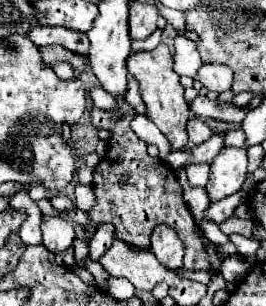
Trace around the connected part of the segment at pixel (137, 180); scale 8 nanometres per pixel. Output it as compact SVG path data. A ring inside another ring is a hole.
M116 96L116 110L100 110L96 106L92 106L90 110L92 114L92 124L96 128L104 128L110 132L110 140L108 140L108 152L104 156L104 160L94 168L94 180L92 180L92 188L94 188L94 196L96 196L96 204L88 210L88 218L90 218L90 224L84 226L86 230L86 236L92 238L96 228L100 224L114 224L114 236L122 242L126 242L128 246L136 248L136 250L146 250L150 248L150 234L152 230L158 226L158 224L166 224L170 226L178 238L184 242L184 268L190 268L190 270L210 270L214 272L218 266L220 266L220 256L214 252L214 244L208 242L208 238L204 238L204 234L200 232L200 228L196 226L186 202L182 200L182 186L174 174L172 168L168 168L160 158L152 158L148 156L146 152L146 142L140 140L132 128L130 128L130 122L132 118L136 116L136 110L126 102L124 96ZM122 174L130 174L130 180L128 184L118 184L118 178Z

